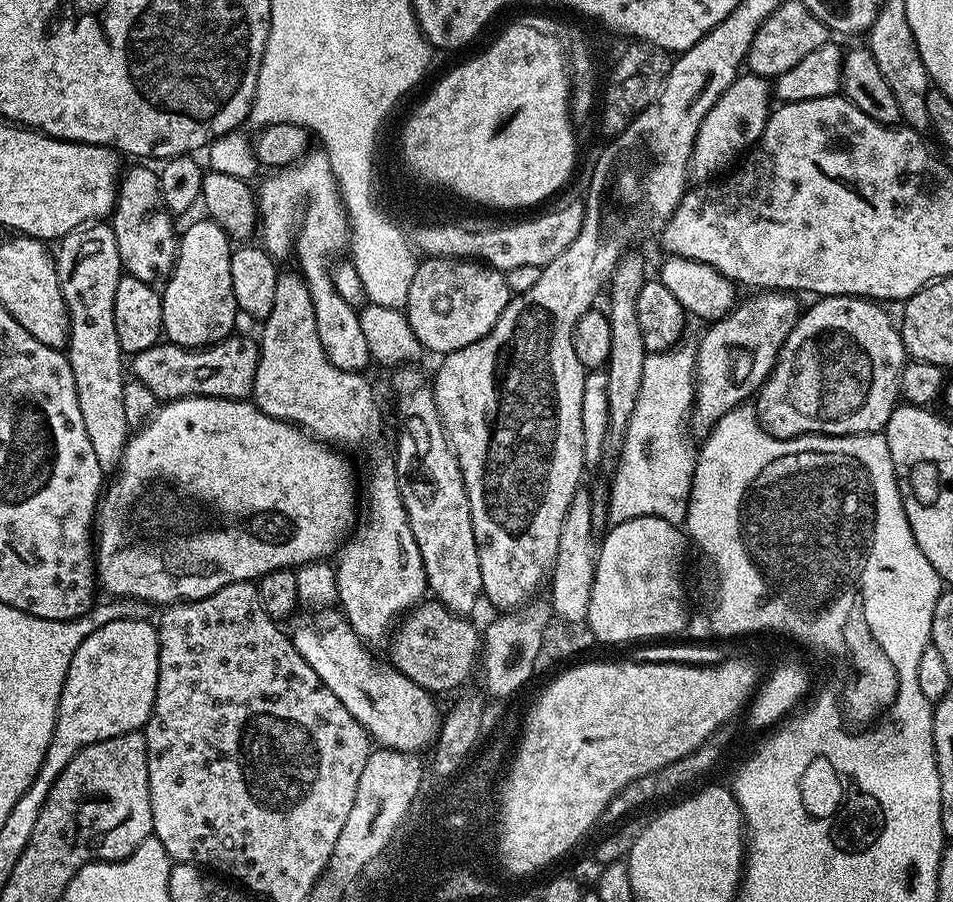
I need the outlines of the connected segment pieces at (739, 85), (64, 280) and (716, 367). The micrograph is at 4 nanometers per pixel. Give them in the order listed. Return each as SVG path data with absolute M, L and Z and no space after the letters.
M749 72L739 75L734 83L723 92L718 102L707 112L702 126L699 127L692 151L691 179L693 181L708 179L711 181L725 171L723 168L736 155L739 157L742 153L749 151L760 139L762 130L765 129L765 124L771 116L771 109L771 83L765 77L755 76Z
M93 222L77 228L59 241L55 249L58 282L68 307L68 347L66 355L70 370L74 374L74 386L78 390L78 410L82 410L82 423L94 446L94 458L105 474L112 474L120 467L130 435L128 428L128 404L124 401L124 372L126 376L126 353L118 342L118 326L114 326L114 294L118 294L118 282L122 275L122 265L118 254L118 238L114 238L111 223Z
M760 290L749 300L741 299L731 312L726 313L721 320L711 321L704 332L704 337L698 340L696 347L696 401L692 404L690 432L693 437L703 438L711 432L715 424L734 408L741 407L751 401L764 385L764 379L776 365L778 354L782 350L782 342L794 330L796 321L802 311L795 295L779 290Z

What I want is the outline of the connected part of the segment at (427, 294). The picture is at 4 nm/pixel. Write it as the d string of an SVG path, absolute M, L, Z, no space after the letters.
M427 257L417 263L404 313L421 347L445 356L485 337L511 297L500 269L479 261Z

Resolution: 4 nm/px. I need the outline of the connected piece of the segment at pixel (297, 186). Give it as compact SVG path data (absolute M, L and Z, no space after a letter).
M323 150L309 151L308 155L303 156L297 164L289 164L286 168L277 168L268 177L261 182L260 188L258 184L258 195L256 197L256 207L258 209L258 232L264 241L263 247L270 253L273 258L281 258L280 256L288 256L292 252L292 248L296 251L296 260L300 263L298 267L299 275L304 277L304 284L310 290L310 298L314 302L314 322L318 326L318 338L322 342L322 350L326 354L326 358L330 358L330 362L334 362L334 366L338 366L338 370L346 370L347 372L363 373L364 367L370 364L372 355L370 354L370 346L366 346L366 334L362 334L362 326L360 325L360 314L355 307L348 305L342 295L338 294L332 281L332 268L334 258L339 257L339 252L349 247L350 244L350 229L348 226L348 211L344 209L344 199L340 196L340 180L338 179L337 169L332 167L332 160L328 157L327 152Z

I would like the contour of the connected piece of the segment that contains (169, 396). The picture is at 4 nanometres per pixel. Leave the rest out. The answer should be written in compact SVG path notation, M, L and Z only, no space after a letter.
M233 334L222 342L210 345L209 348L183 348L177 344L161 342L150 346L146 350L135 353L130 360L130 372L136 375L136 380L152 396L157 396L157 401L181 400L191 396L209 396L223 400L248 400L252 395L254 374L258 370L260 346L255 339L248 336Z

